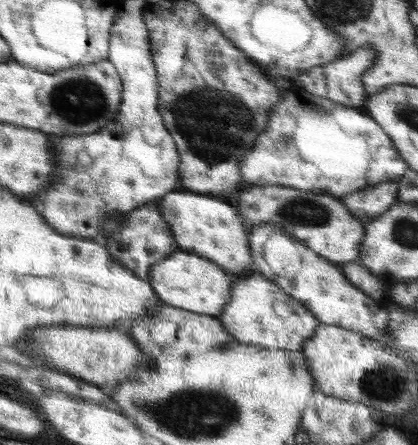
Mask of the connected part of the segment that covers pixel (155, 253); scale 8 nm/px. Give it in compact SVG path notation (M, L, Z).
M159 200L147 202L127 212L124 227L119 232L114 232L111 238L105 238L105 240L105 247L113 259L137 274L139 279L144 280L148 279L149 269L152 266L180 251L180 247L170 231L170 226L161 216Z

